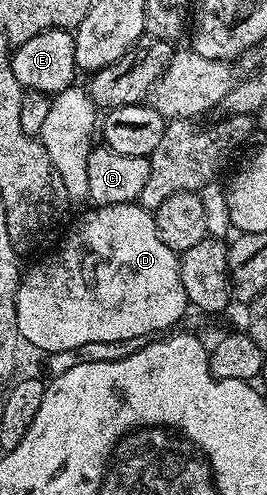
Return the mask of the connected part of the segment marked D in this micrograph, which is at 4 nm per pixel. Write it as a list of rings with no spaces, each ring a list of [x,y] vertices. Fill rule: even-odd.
[[[137,202],[108,205],[107,207],[95,206],[90,210],[94,211],[84,212],[82,219],[76,220],[74,227],[67,229],[62,244],[47,259],[40,260],[35,267],[29,268],[27,266],[22,278],[18,281],[18,288],[16,289],[16,325],[18,326],[18,334],[23,344],[31,343],[36,350],[44,351],[43,353],[76,351],[79,347],[90,346],[93,343],[123,341],[141,335],[154,337],[159,333],[169,332],[173,328],[170,326],[185,311],[188,311],[186,294],[184,293],[184,281],[180,281],[179,256],[172,249],[168,249],[168,245],[164,245],[164,241],[160,241],[160,233],[156,233],[156,221],[153,214],[147,211],[145,207],[138,206]]]

